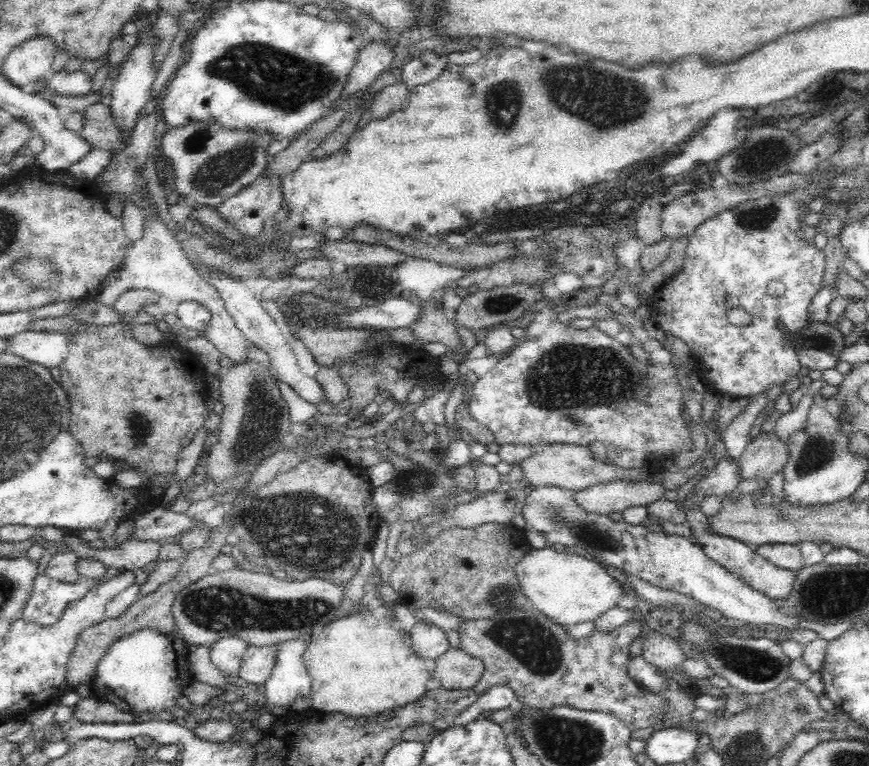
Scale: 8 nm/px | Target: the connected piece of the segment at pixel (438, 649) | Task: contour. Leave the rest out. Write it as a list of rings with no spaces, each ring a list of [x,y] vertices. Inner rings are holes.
[[[418,622],[410,631],[412,651],[423,660],[436,661],[451,647],[446,632],[434,624]]]

